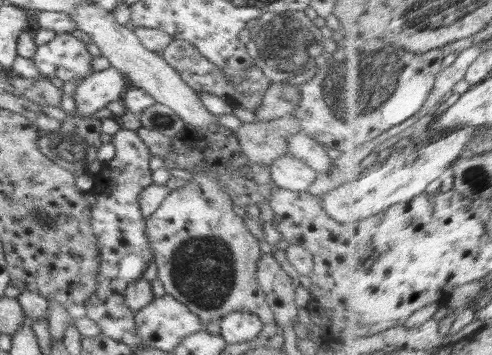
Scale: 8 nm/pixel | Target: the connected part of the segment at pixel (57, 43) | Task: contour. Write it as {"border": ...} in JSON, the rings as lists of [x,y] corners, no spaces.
{"border":[[[67,32],[57,34],[53,41],[36,47],[32,61],[47,79],[80,82],[88,78],[93,59],[86,45]]]}

